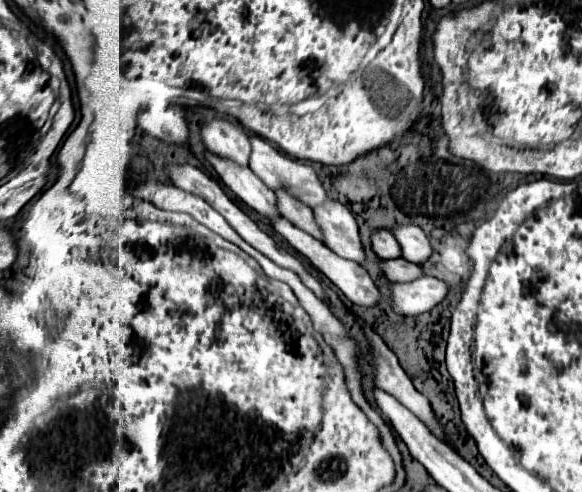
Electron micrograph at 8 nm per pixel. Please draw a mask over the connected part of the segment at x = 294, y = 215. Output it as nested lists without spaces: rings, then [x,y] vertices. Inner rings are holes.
[[[274,190],[274,194],[276,194],[276,206],[278,206],[280,216],[284,216],[286,220],[290,220],[294,226],[308,232],[310,236],[314,236],[318,240],[322,238],[322,234],[320,234],[320,230],[318,230],[318,226],[314,222],[314,214],[312,214],[310,206],[294,200],[294,196],[290,196],[288,192]]]

